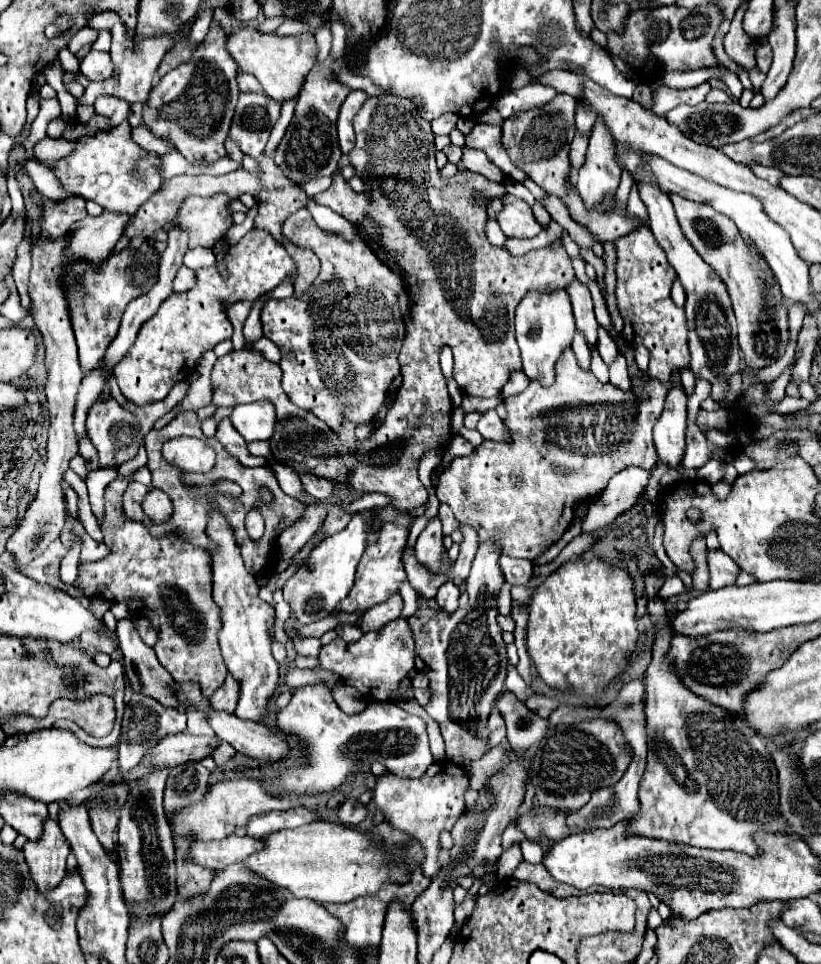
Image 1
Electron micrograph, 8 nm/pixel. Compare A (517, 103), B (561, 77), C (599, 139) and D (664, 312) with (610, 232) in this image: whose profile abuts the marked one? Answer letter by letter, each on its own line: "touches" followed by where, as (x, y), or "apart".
A: touches (532, 107)
B: touches (569, 95)
C: touches (584, 203)
D: touches (628, 232)

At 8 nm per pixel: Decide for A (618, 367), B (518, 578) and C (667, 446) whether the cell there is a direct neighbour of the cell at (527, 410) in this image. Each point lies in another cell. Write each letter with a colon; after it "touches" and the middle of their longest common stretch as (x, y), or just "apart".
A: touches (619, 387)
B: touches (518, 557)
C: touches (663, 404)

